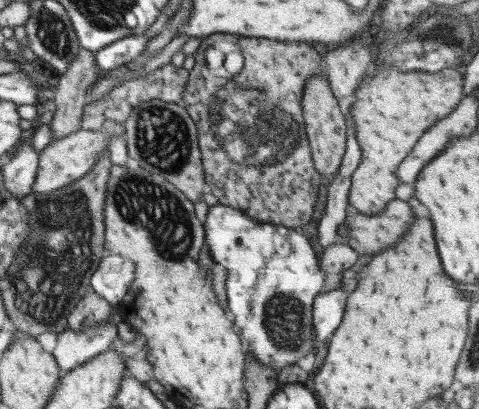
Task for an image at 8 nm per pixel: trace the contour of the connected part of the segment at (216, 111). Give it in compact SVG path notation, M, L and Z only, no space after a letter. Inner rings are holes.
M208 35L202 38L198 43L198 48L192 54L194 64L188 72L188 80L184 86L182 99L180 100L181 108L184 108L198 130L198 150L200 151L200 163L204 169L204 180L206 189L217 198L217 202L224 204L230 208L234 208L248 215L251 219L260 222L270 223L276 226L286 226L286 228L299 228L306 224L314 212L314 202L318 198L318 184L320 184L320 175L316 172L313 162L311 161L311 153L309 152L308 139L302 136L302 116L300 116L300 98L303 96L304 84L308 78L322 74L324 69L320 54L313 49L308 43L290 42L282 43L276 40L266 38L242 37L240 35ZM234 48L243 58L243 68L234 72L227 73L228 56L232 58L232 54L228 54L228 50Z

